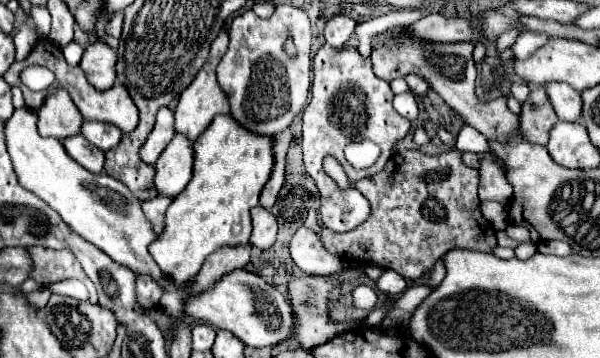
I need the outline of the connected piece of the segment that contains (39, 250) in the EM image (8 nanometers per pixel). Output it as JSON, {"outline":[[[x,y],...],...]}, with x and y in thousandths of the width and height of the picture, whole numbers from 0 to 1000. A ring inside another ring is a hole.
{"outline":[[[43,690],[43,701],[53,723],[53,768],[50,774],[60,791],[83,796],[83,791],[97,791],[103,779],[130,779],[147,807],[147,841],[163,846],[153,785],[147,785],[130,723],[120,712],[120,701],[113,701],[113,690],[100,696],[100,701],[73,696],[73,690]]]}

